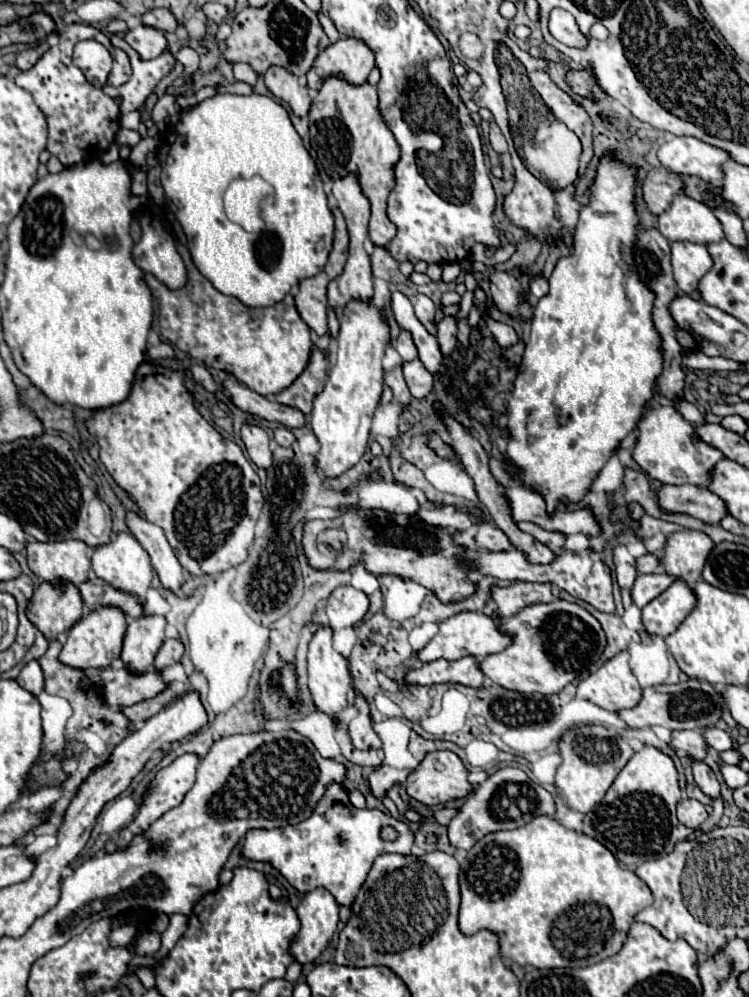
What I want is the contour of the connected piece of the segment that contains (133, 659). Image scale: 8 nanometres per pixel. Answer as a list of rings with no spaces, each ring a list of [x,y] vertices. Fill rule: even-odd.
[[[144,615],[128,625],[122,659],[134,673],[146,673],[164,641],[166,619],[160,615]]]

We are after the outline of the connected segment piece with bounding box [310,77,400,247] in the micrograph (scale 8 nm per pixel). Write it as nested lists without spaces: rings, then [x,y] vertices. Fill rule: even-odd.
[[[328,77],[310,107],[310,143],[316,161],[330,177],[338,179],[348,171],[358,175],[362,191],[372,203],[370,239],[374,245],[384,247],[396,235],[396,225],[386,215],[386,199],[396,183],[394,165],[398,163],[400,147],[378,109],[376,87],[368,81],[362,85],[350,85],[342,77]]]

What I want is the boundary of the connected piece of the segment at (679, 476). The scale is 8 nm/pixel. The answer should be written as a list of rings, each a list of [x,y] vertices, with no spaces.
[[[672,405],[646,411],[638,427],[640,427],[640,437],[636,441],[634,459],[652,479],[658,479],[660,483],[670,483],[670,485],[690,483],[690,485],[708,489],[710,473],[714,465],[720,459],[724,459],[724,455],[718,449],[700,441],[694,433],[694,427]]]

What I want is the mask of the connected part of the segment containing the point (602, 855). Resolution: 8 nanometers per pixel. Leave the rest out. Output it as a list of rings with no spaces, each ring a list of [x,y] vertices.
[[[542,815],[542,817],[534,817],[530,823],[526,823],[524,827],[512,829],[512,831],[498,831],[498,833],[488,833],[486,837],[482,837],[470,851],[466,861],[462,863],[462,871],[460,871],[460,891],[462,891],[462,905],[460,905],[460,931],[464,935],[474,935],[480,929],[490,929],[494,933],[498,933],[500,937],[500,951],[502,957],[512,957],[518,965],[534,965],[538,969],[554,969],[554,967],[588,967],[594,965],[598,961],[604,961],[612,955],[616,955],[628,935],[630,923],[634,921],[636,913],[642,911],[644,907],[648,907],[654,899],[652,893],[648,889],[648,885],[630,869],[624,869],[618,865],[618,859],[614,857],[614,853],[610,853],[610,849],[606,849],[600,841],[594,841],[594,837],[586,837],[584,833],[566,829],[562,823],[558,823],[554,817]]]

